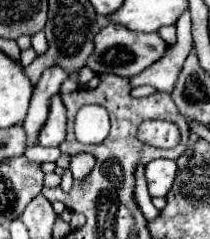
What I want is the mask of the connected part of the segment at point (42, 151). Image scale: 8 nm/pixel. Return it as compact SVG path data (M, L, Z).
M35 146L35 148L27 148L25 150L27 160L43 164L43 162L57 162L57 158L61 156L59 148L43 148L43 146Z

